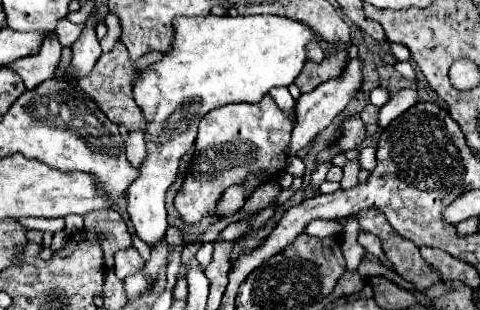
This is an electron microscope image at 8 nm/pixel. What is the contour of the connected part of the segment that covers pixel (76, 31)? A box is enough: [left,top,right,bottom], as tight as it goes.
[56,19,84,47]

